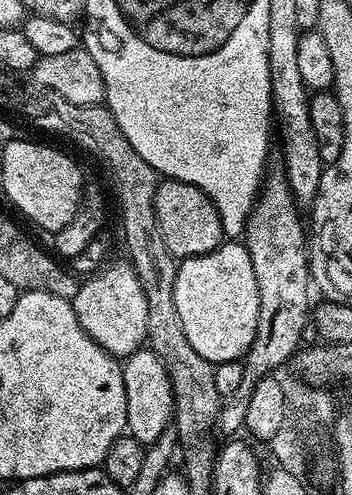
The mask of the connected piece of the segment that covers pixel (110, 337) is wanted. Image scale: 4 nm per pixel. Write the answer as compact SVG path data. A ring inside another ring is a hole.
M111 261L103 265L93 276L87 277L81 283L76 296L72 299L74 311L88 336L100 344L109 354L119 360L125 360L137 350L143 349L146 342L146 329L148 328L148 300L144 300L144 288L140 288L140 280L136 276L133 266L129 261Z

